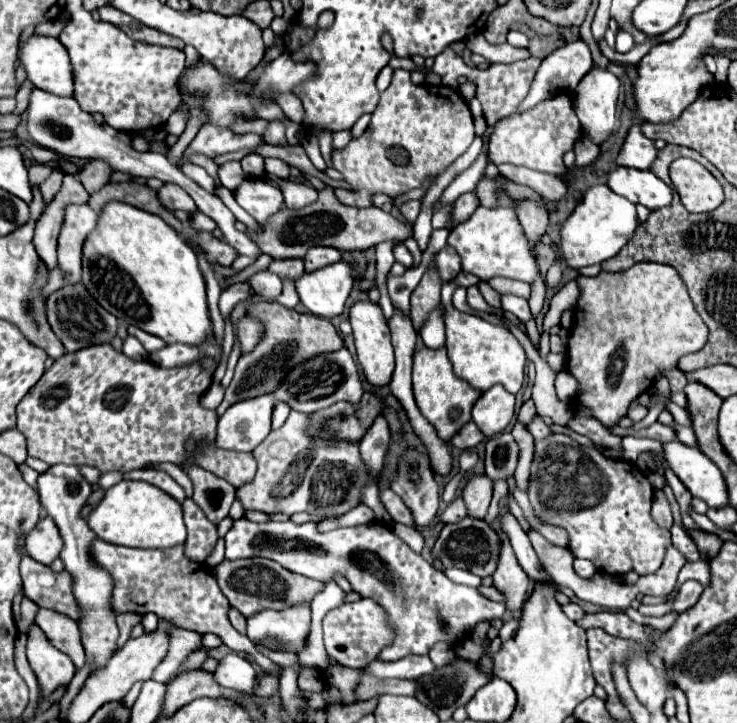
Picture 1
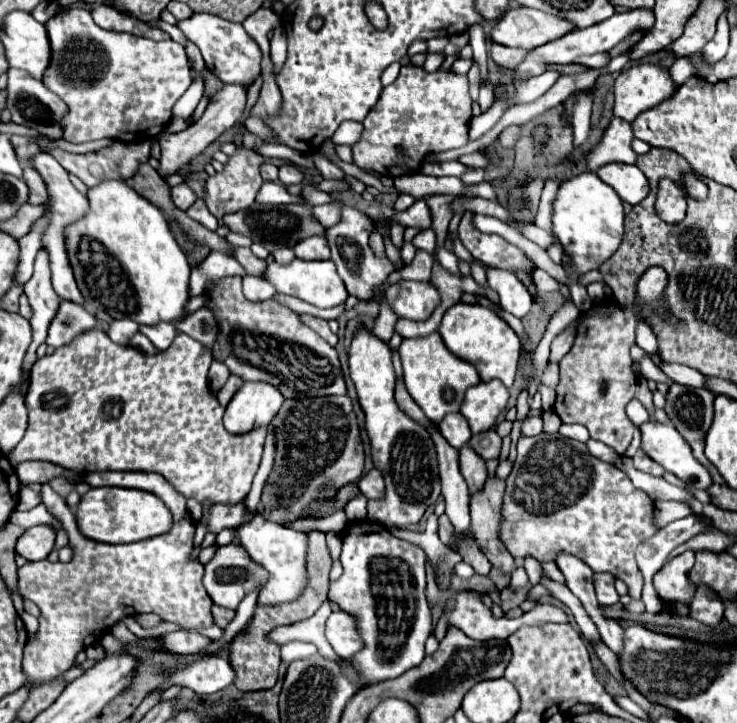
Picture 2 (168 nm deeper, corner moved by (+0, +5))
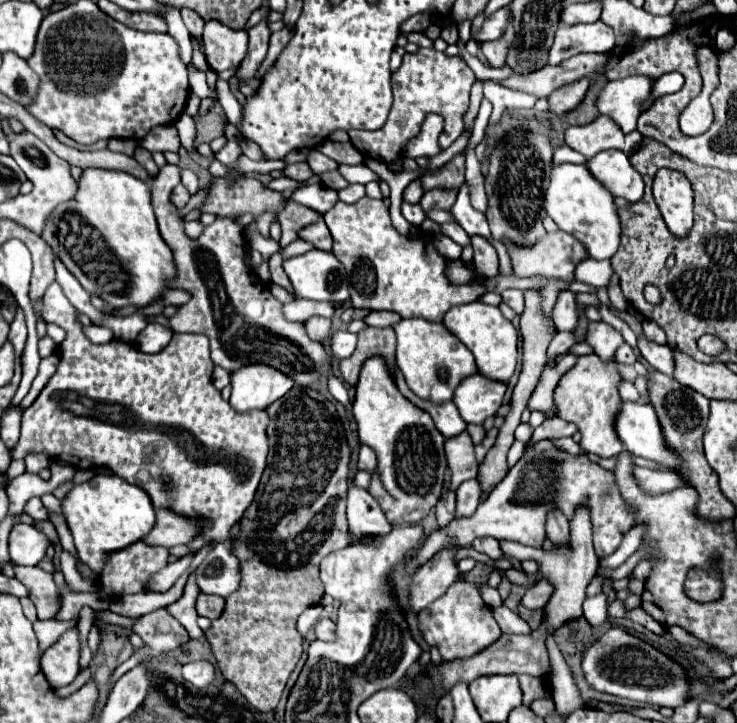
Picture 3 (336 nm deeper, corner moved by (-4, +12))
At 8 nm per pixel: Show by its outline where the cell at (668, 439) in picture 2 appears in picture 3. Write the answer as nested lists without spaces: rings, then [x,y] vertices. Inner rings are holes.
[[[620,402],[620,412],[616,414],[616,436],[620,436],[620,442],[624,444],[624,448],[636,456],[654,460],[666,468],[678,468],[680,458],[676,456],[676,452],[672,452],[666,444],[664,444],[664,436],[662,436],[662,428],[660,422],[656,420],[656,412],[650,404],[642,404],[642,402]]]

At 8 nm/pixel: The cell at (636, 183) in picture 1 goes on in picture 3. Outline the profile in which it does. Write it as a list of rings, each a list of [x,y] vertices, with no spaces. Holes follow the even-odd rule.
[[[604,150],[592,160],[586,160],[588,170],[612,196],[620,196],[628,202],[636,202],[644,194],[642,176],[632,168],[628,156],[620,150]]]

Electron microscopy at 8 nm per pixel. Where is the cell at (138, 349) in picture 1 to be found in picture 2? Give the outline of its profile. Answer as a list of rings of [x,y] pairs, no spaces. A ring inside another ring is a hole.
[[[114,321],[108,329],[108,337],[118,345],[130,345],[130,339],[138,333],[138,325],[134,321]]]

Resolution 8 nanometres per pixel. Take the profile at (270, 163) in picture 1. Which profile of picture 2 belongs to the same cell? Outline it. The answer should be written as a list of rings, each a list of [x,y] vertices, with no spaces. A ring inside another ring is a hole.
[[[282,165],[280,167],[280,183],[284,185],[298,185],[302,183],[302,171],[296,165]]]

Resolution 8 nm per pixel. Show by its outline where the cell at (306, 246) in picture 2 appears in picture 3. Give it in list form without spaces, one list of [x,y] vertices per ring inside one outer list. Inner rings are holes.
[[[318,220],[318,222],[310,224],[310,226],[306,226],[300,232],[300,238],[306,240],[306,242],[312,242],[318,250],[324,250],[324,252],[332,250],[332,236],[330,236],[328,226],[324,224],[324,220]]]

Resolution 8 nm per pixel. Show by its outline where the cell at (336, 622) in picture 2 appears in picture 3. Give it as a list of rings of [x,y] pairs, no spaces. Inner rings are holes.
[[[330,618],[320,620],[320,622],[314,626],[314,636],[316,636],[318,640],[334,640],[334,638],[336,638],[336,624],[334,624]]]

